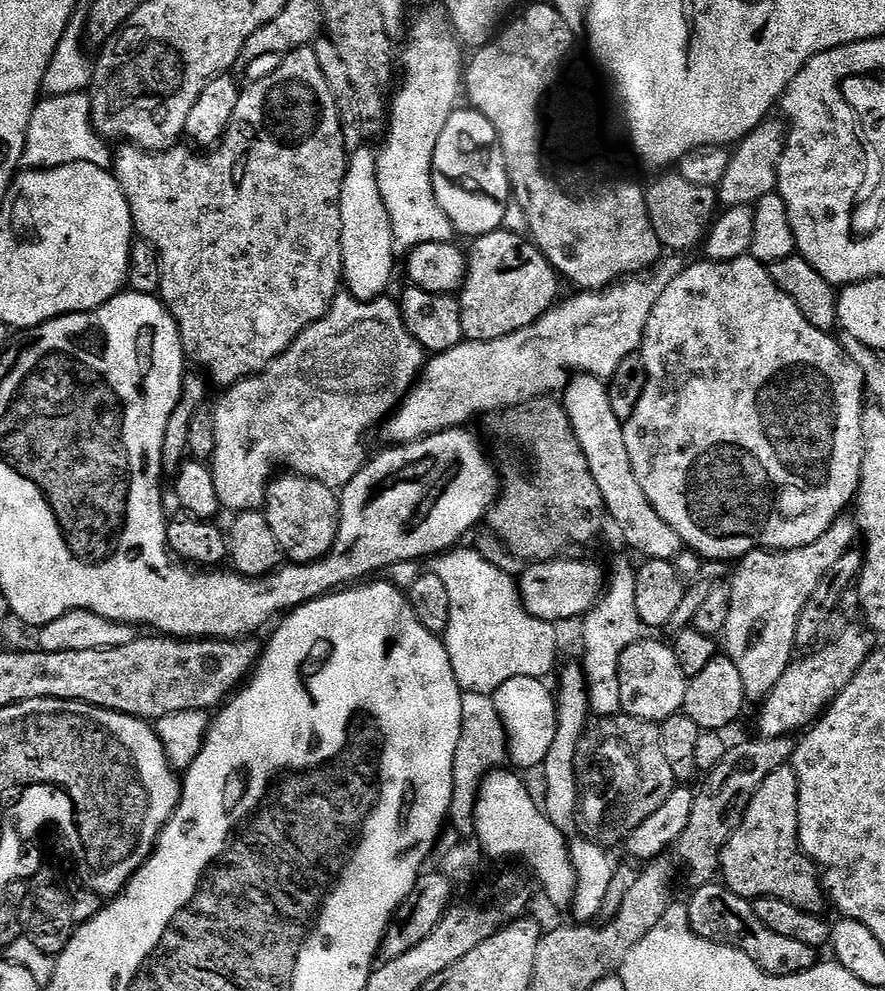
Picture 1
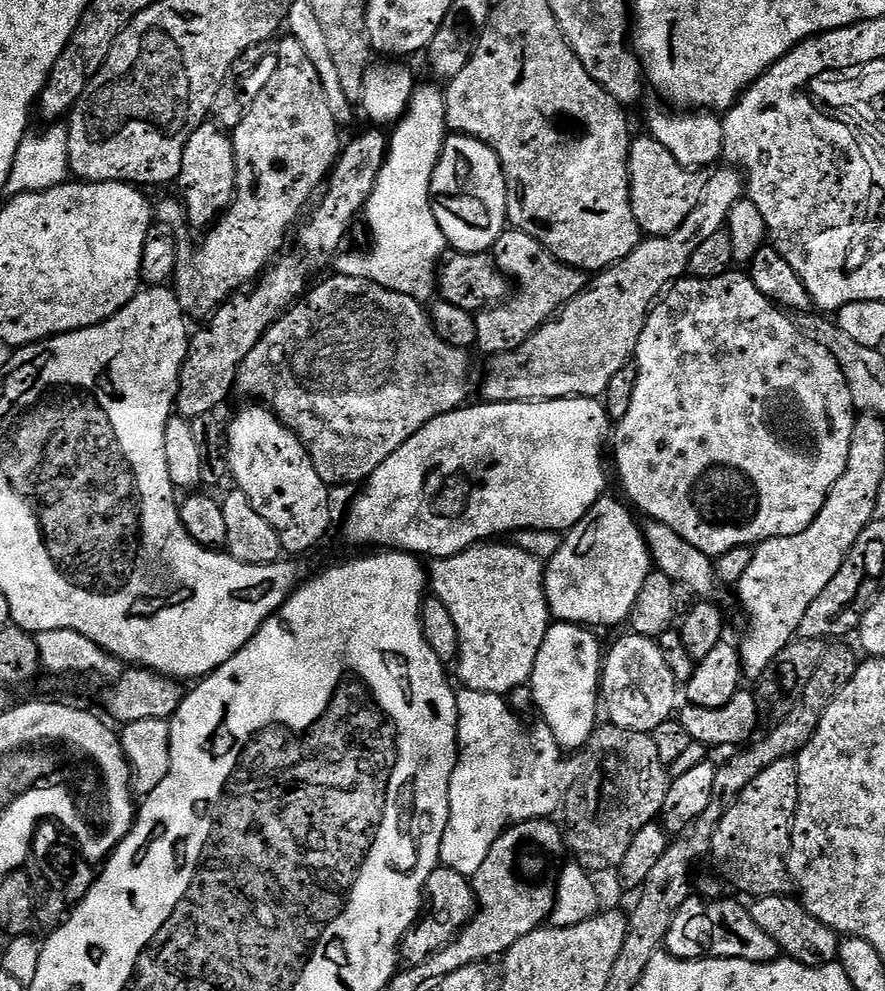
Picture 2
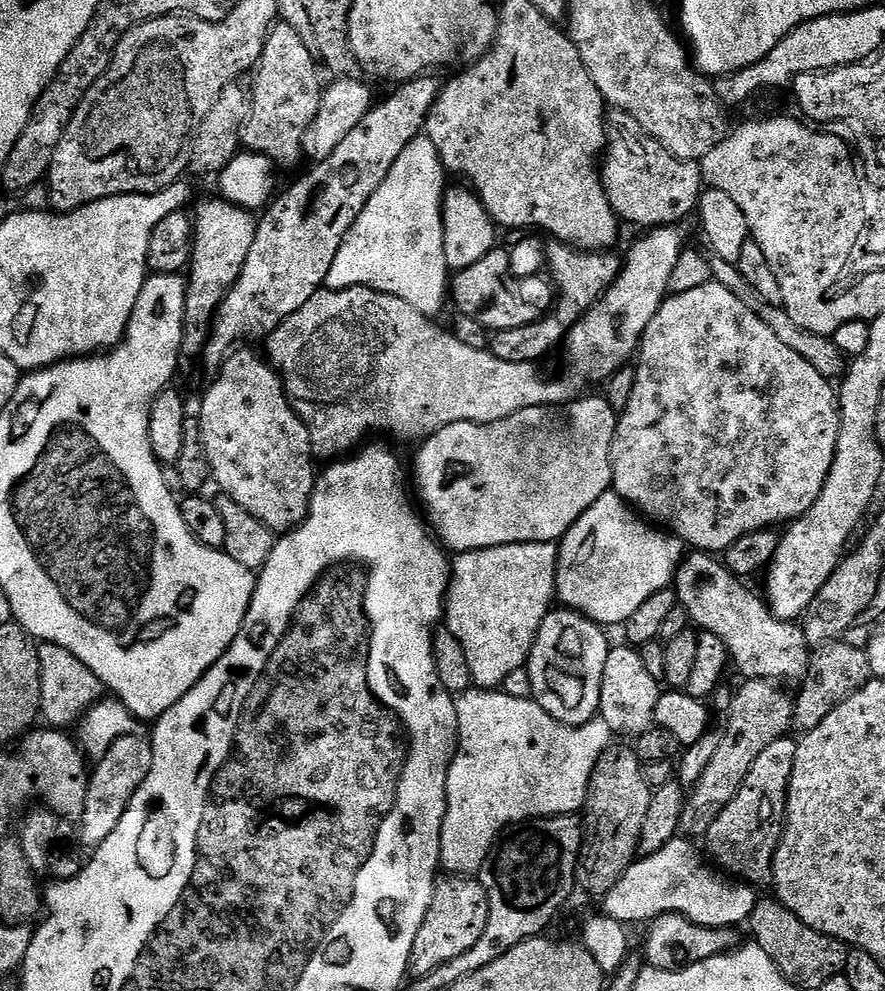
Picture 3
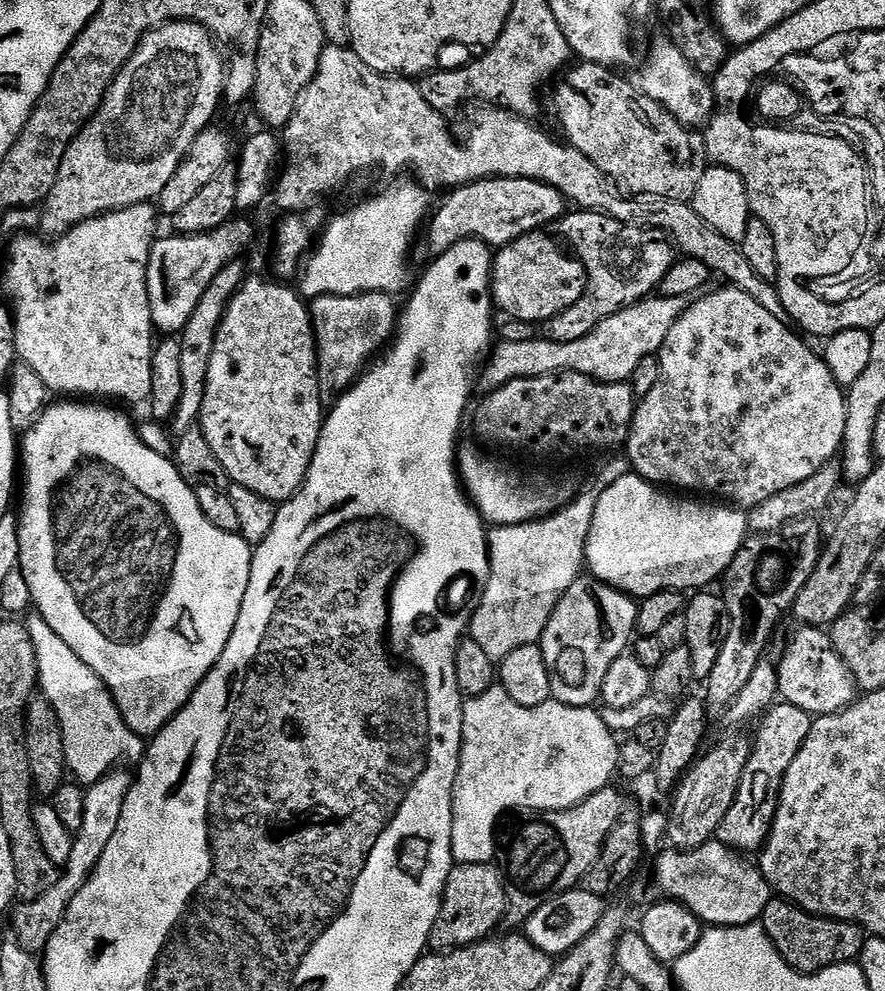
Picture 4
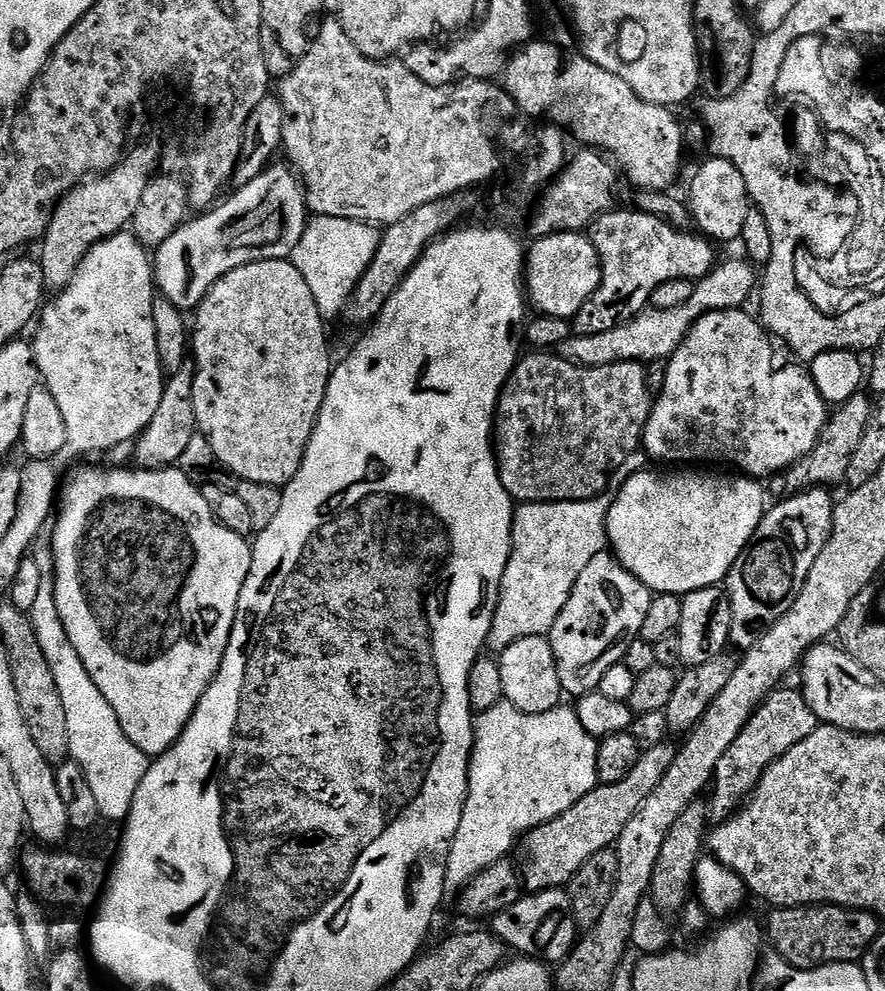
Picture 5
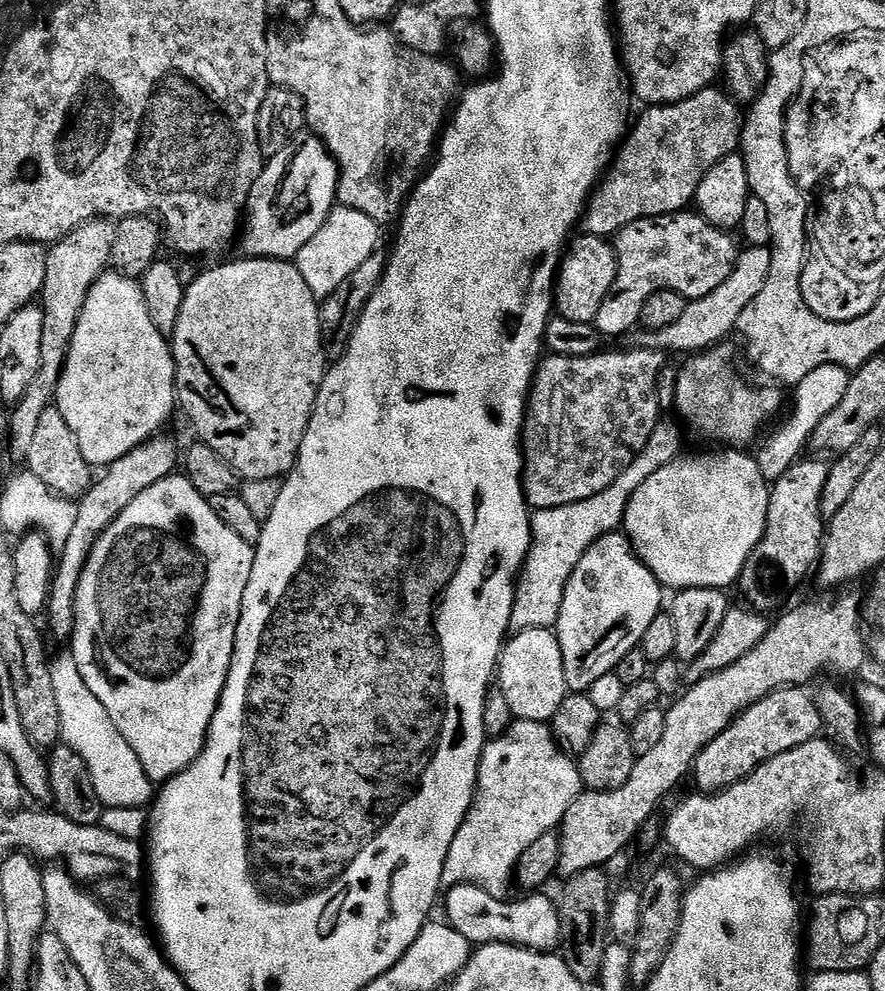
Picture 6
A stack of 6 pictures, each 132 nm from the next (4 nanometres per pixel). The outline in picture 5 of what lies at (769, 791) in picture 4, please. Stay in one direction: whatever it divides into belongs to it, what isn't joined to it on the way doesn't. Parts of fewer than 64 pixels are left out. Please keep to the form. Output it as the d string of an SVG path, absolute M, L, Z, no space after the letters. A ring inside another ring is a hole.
M788 686L773 692L752 715L750 722L746 722L742 734L734 738L730 750L726 750L726 754L722 754L722 758L718 761L714 783L710 788L711 819L723 822L735 816L756 789L768 767L778 762L778 758L782 758L786 750L794 750L794 746L802 742L802 738L810 738L816 727L818 727L816 715L804 701L803 692L799 690L791 692Z

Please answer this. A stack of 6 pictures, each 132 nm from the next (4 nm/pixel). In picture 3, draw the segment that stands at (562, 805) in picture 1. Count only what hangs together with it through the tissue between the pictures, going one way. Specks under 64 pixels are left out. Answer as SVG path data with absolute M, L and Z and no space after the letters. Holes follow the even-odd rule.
M580 610L549 611L536 635L531 663L544 671L548 688L580 718L592 718L601 711L600 695L604 692L604 671L610 651L608 636L592 616Z

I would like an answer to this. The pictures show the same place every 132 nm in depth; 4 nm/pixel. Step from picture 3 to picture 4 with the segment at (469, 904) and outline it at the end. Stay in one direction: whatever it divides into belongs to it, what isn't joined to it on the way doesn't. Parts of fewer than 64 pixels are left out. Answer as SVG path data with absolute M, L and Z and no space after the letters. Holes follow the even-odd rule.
M456 864L453 867L444 887L444 897L440 899L438 918L430 930L428 948L433 953L452 952L456 948L465 948L471 944L479 944L481 940L489 939L497 931L495 928L499 926L500 920L502 924L508 911L508 895L504 889L503 875L497 869L495 872L494 869L495 867L486 864Z

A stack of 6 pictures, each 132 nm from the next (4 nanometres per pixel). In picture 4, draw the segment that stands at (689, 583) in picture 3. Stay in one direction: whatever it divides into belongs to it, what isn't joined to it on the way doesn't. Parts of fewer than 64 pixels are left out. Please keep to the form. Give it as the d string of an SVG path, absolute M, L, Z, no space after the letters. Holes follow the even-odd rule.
M800 626L792 641L784 648L784 657L778 660L780 696L783 703L798 706L811 716L829 716L849 708L858 699L854 674L832 644L832 637L823 627Z

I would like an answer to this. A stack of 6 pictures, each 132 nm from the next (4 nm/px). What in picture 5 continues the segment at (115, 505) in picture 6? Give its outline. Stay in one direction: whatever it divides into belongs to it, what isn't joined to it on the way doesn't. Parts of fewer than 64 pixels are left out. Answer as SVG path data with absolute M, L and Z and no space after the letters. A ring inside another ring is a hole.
M186 362L177 372L164 381L162 399L158 402L158 411L144 427L134 441L136 447L135 467L171 468L179 465L190 438L198 435L196 415L194 414L194 374L195 363Z

